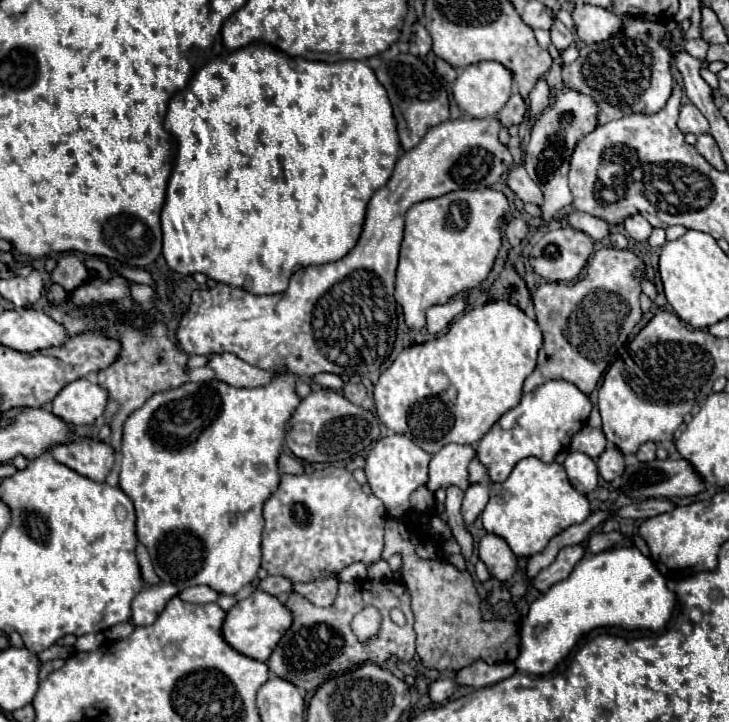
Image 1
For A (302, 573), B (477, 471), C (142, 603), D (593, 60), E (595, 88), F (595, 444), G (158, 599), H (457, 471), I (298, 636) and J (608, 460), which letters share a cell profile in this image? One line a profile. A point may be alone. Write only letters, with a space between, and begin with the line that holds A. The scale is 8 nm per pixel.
A
B
C G
D E
F
H
I
J

